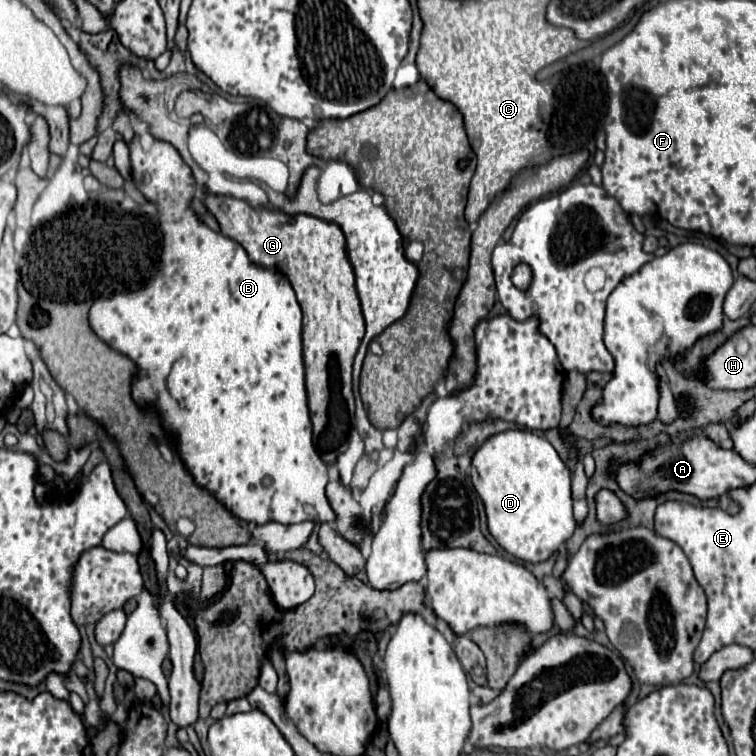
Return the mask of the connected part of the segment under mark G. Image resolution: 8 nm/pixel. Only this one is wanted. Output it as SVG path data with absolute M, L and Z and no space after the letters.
M207 196L205 206L217 218L221 232L237 240L253 262L277 268L293 284L303 310L303 360L313 444L325 464L331 466L349 446L349 434L355 422L351 364L365 334L355 274L345 250L345 236L333 222L307 214L287 216L279 210L251 208L245 200L229 196Z

